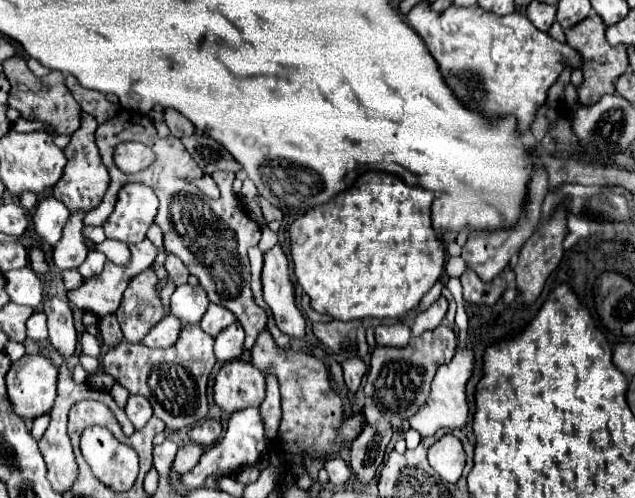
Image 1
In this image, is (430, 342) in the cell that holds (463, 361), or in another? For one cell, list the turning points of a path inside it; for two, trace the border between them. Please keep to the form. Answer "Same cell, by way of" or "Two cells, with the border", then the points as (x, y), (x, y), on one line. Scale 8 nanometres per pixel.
Two cells, with the border (425, 402), (427, 401), (428, 392), (430, 392), (430, 386), (435, 378), (437, 369), (442, 364), (448, 363), (453, 359), (456, 349)

